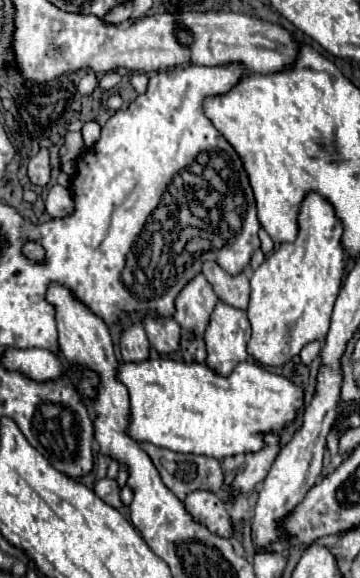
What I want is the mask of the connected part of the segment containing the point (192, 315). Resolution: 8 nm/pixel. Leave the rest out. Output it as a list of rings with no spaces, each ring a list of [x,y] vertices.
[[[197,274],[179,292],[179,296],[175,300],[173,318],[181,324],[181,328],[191,330],[195,334],[203,334],[217,300],[219,298],[213,292],[207,278],[203,274]]]

